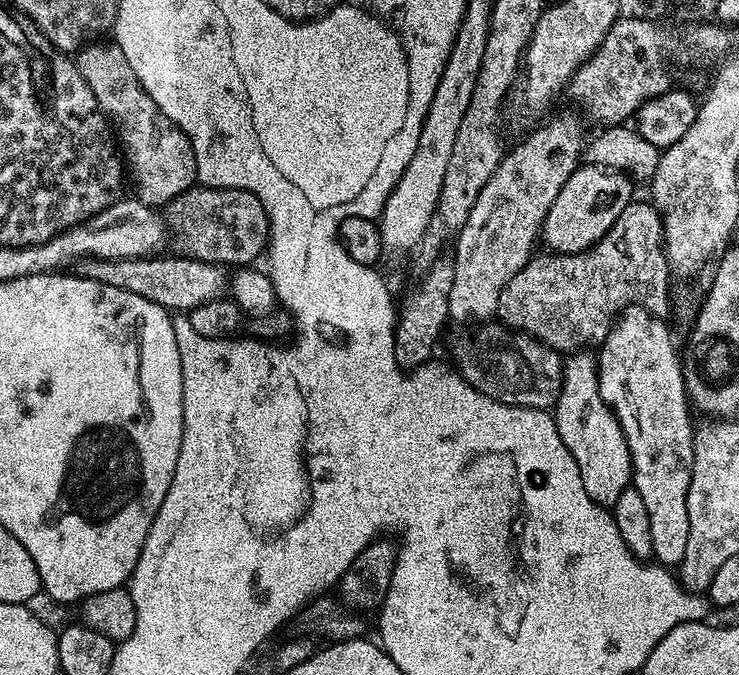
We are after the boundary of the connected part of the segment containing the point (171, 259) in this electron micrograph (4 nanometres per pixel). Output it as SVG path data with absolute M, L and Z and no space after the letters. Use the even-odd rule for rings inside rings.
M157 254L143 260L103 260L88 256L85 260L76 261L74 272L87 280L118 286L118 290L130 290L130 294L142 294L142 298L176 314L187 313L225 295L226 272L221 265L191 260L189 256L179 254L164 255Z

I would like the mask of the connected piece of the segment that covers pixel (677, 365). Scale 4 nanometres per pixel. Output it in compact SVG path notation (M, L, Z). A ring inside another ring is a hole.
M630 306L620 313L598 352L598 390L604 401L612 407L630 446L630 480L637 492L642 494L649 510L653 534L652 555L665 566L679 566L684 561L686 546L690 542L688 491L692 482L692 467L696 461L696 442L694 423L688 413L690 401L684 386L682 356L679 351L676 353L672 332L664 323L661 317L639 306Z

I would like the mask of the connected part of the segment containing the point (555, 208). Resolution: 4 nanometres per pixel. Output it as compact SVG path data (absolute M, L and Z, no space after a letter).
M581 163L566 179L545 216L543 242L545 240L552 247L549 249L556 254L585 252L592 248L612 229L614 222L618 222L622 210L633 203L632 184L634 185L633 177L617 168Z

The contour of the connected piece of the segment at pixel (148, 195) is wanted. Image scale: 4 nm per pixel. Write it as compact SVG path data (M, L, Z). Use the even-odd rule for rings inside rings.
M93 42L84 45L75 53L76 69L86 78L90 94L98 102L104 113L125 165L132 167L130 184L136 187L135 199L141 200L149 208L163 209L171 200L181 196L196 180L196 163L193 160L192 144L184 137L184 132L171 124L136 81L134 70L126 62L122 50L115 42Z

